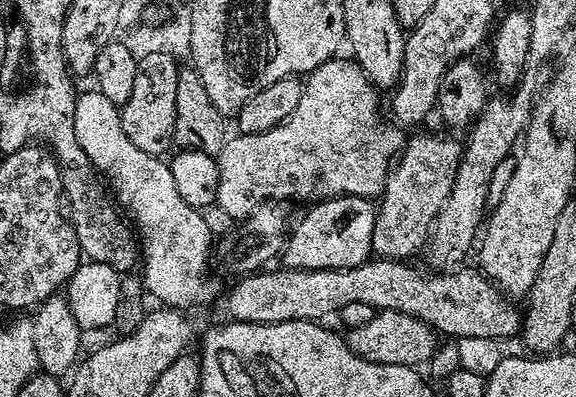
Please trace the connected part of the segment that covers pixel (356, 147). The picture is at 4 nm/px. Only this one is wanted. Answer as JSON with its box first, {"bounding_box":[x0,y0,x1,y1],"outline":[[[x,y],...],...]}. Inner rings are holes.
{"bounding_box":[216,55,404,219],"outline":[[[335,55],[323,65],[316,68],[305,78],[300,95],[300,103],[296,103],[296,111],[288,115],[284,123],[272,127],[272,131],[263,133],[238,133],[231,136],[219,153],[216,154],[218,170],[220,171],[220,191],[216,202],[220,207],[224,207],[228,215],[235,219],[245,219],[254,212],[260,205],[267,203],[291,203],[290,201],[313,202],[315,199],[325,199],[328,197],[368,197],[371,199],[381,198],[384,187],[386,186],[386,176],[390,174],[392,162],[401,154],[404,148],[403,130],[399,128],[393,120],[382,118],[382,113],[378,110],[379,90],[374,88],[374,84],[364,75],[364,71],[359,67],[358,62],[349,56]]]}

